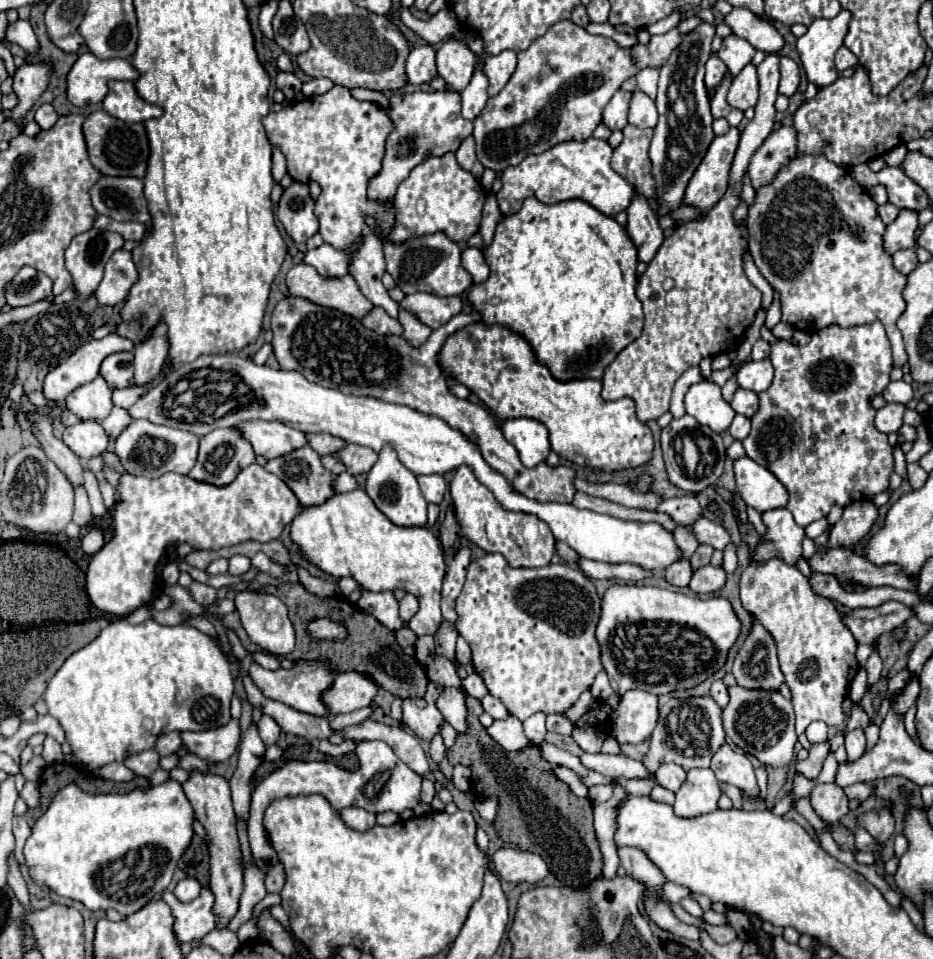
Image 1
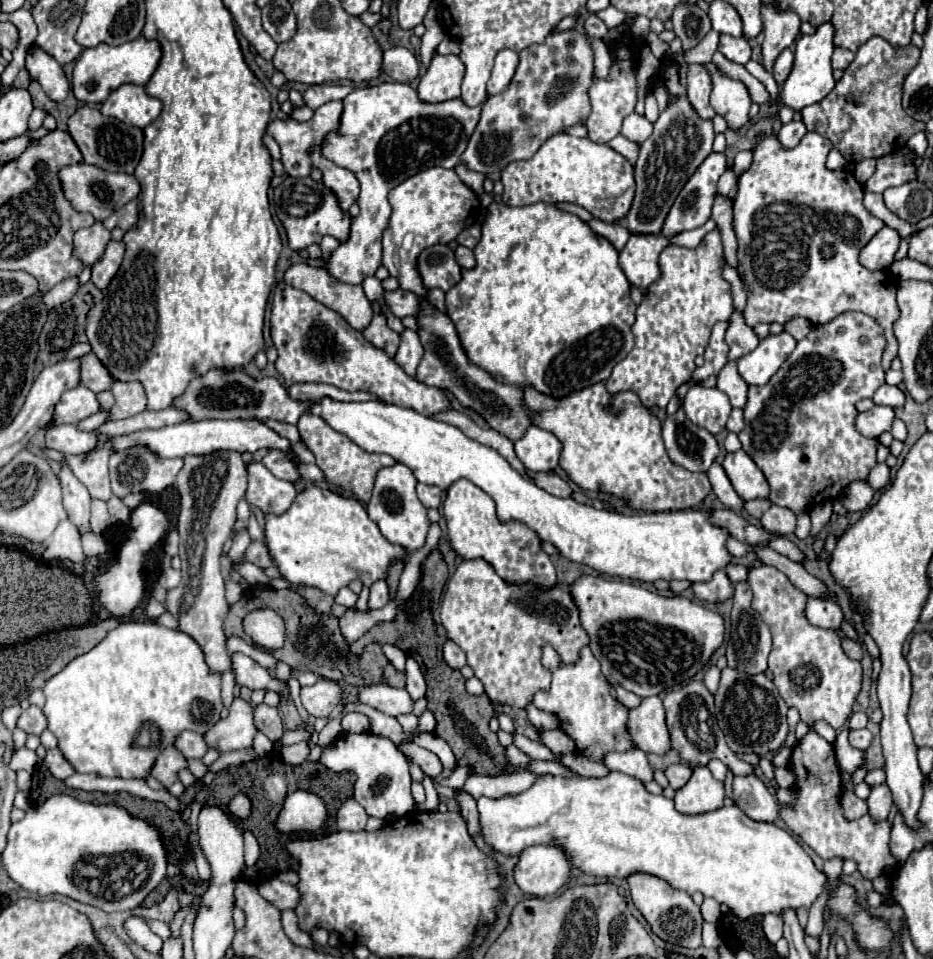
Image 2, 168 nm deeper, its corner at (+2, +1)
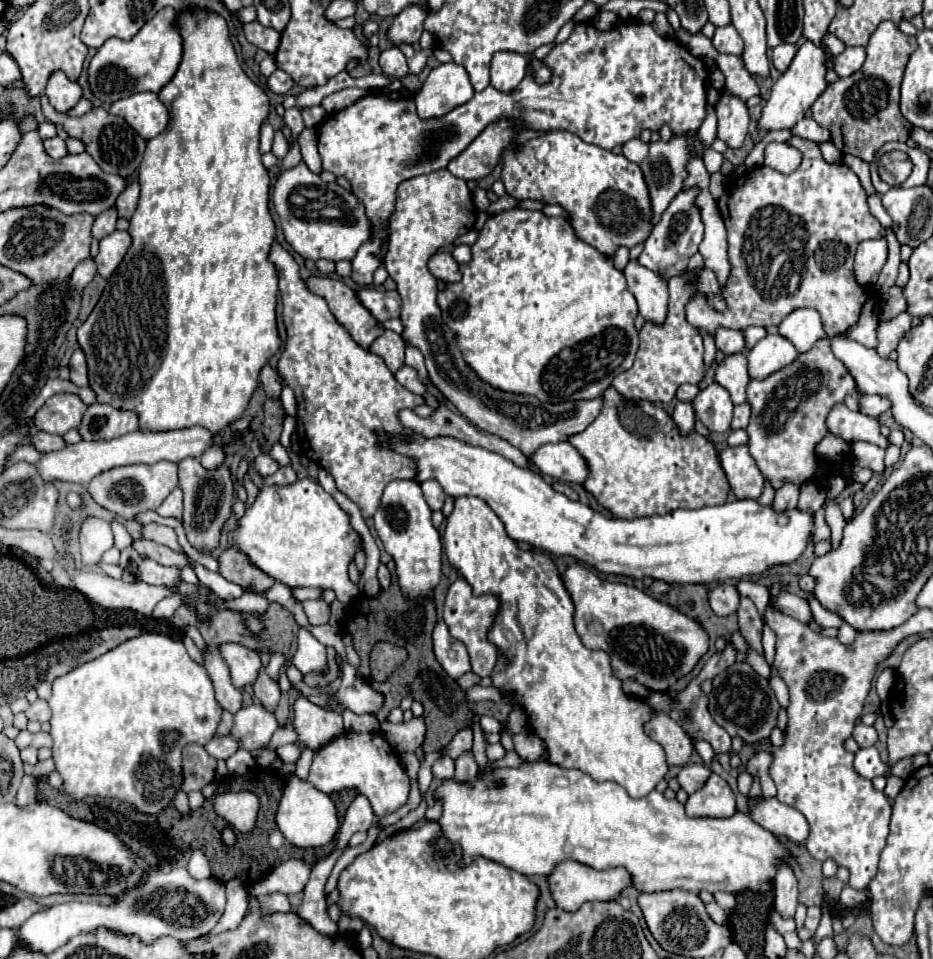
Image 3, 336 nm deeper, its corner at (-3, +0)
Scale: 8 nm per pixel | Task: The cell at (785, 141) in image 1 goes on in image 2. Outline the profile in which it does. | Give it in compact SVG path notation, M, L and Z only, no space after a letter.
M791 120L789 124L781 126L781 130L775 134L775 138L781 142L783 148L791 150L791 148L795 148L795 146L801 142L801 138L803 138L805 134L807 134L805 124L803 124L801 120Z

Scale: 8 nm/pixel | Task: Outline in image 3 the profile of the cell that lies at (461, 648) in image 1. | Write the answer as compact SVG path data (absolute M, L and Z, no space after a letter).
M444 621L436 623L432 641L434 641L434 655L436 655L438 663L452 679L458 679L470 671L470 659L468 659L468 651L464 647L464 643L456 641L448 633L448 627Z

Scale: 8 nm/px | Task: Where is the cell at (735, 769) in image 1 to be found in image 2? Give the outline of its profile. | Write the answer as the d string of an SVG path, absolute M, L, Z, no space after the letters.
M733 776L733 802L757 822L775 822L777 802L759 776Z

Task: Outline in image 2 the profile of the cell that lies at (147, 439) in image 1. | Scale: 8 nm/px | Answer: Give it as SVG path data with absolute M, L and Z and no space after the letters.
M131 446L131 448L125 448L125 450L119 450L119 452L113 452L111 454L111 460L109 460L109 476L111 476L111 488L113 488L113 494L123 498L125 494L131 494L131 492L147 492L147 494L161 494L165 488L173 486L179 470L183 468L183 458L161 458L157 456L153 450L145 448L145 446Z

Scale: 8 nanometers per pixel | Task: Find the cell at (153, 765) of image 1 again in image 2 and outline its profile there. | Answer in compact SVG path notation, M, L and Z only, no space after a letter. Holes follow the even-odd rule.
M169 746L157 756L157 760L151 768L151 776L157 778L165 788L169 788L169 784L173 784L177 780L179 768L187 768L187 760L173 746ZM179 758L181 758L181 766L179 766Z

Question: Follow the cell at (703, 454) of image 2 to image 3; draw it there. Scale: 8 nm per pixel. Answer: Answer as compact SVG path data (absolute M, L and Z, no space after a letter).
M678 401L676 409L672 413L672 419L676 421L676 425L680 427L682 433L692 433L694 431L694 409L692 409L692 403Z

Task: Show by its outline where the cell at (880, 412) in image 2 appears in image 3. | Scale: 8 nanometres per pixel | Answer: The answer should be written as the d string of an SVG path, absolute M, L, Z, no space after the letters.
M838 403L830 409L826 417L828 433L834 437L840 437L846 443L856 441L868 441L868 443L880 443L880 425L878 419L866 417L860 411L850 411L844 403Z

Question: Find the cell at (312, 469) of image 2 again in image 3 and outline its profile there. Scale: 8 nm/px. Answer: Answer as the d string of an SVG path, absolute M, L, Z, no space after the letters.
M276 441L272 447L270 447L270 457L274 459L274 461L278 461L278 463L290 463L290 455L288 455L288 451L280 445L280 441Z

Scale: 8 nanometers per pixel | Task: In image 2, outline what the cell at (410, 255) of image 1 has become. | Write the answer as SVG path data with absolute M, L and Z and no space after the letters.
M433 244L419 254L417 272L427 290L441 288L449 292L461 280L461 266L455 260L455 252L443 244Z

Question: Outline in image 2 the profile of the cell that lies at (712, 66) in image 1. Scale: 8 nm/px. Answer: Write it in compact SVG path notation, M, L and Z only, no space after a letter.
M691 64L687 72L687 88L689 88L689 102L693 104L693 108L697 108L699 116L711 120L715 116L715 110L709 104L709 96L713 90L709 70L701 64Z

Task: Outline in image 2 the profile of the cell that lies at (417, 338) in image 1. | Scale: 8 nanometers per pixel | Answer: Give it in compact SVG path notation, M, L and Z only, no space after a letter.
M403 330L401 332L401 344L399 344L399 350L395 354L397 364L401 364L401 368L409 376L413 376L421 358L423 358L423 346L419 342L419 334L413 330Z

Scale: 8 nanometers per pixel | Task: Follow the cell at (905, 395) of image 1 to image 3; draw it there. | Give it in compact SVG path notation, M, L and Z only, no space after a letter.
M862 395L858 399L858 411L868 415L868 417L878 417L880 413L890 409L890 401L884 397L874 397L874 395Z

